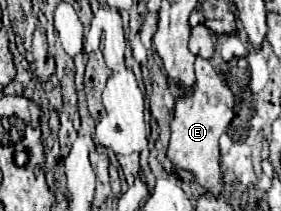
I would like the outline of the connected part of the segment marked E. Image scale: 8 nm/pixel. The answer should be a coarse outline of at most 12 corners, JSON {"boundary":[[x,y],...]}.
{"boundary":[[209,61],[175,103],[169,161],[219,195],[235,97]]}

